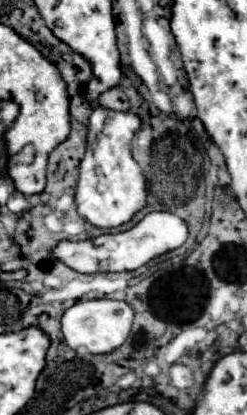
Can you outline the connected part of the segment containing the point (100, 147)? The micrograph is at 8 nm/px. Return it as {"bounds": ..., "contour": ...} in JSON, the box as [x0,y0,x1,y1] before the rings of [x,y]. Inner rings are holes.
{"bounds":[76,105,146,229],"contour":[[[94,105],[90,115],[90,133],[86,155],[80,163],[80,179],[76,187],[78,213],[94,227],[114,229],[128,223],[134,213],[146,205],[146,179],[140,165],[132,159],[130,143],[140,129],[140,117],[132,111],[112,111]]]}

